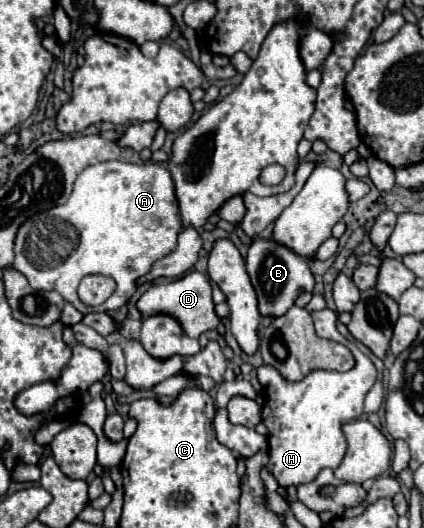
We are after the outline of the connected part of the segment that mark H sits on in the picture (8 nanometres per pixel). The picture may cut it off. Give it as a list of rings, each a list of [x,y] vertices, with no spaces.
[[[326,307],[322,311],[312,311],[310,315],[314,319],[316,335],[346,345],[356,357],[356,367],[346,373],[314,369],[302,381],[284,381],[284,375],[272,365],[262,365],[256,369],[264,395],[262,421],[268,427],[270,445],[270,461],[266,467],[282,487],[308,483],[320,473],[320,469],[336,469],[340,465],[346,453],[342,423],[344,419],[358,419],[362,415],[364,397],[378,379],[374,363],[356,347],[356,343],[344,339],[336,331],[336,311]]]

